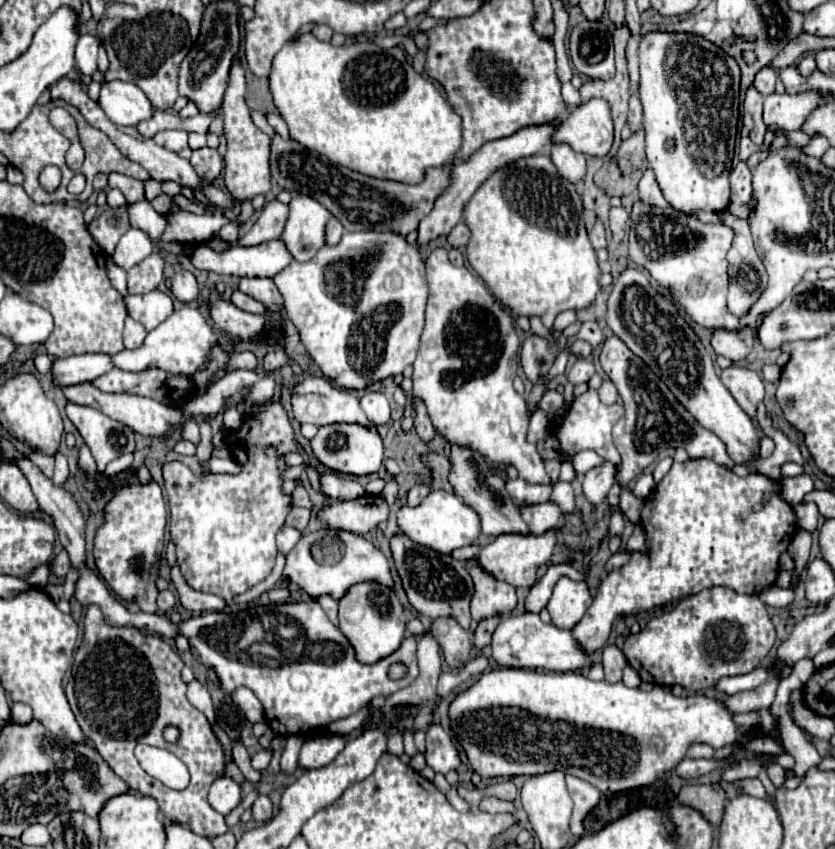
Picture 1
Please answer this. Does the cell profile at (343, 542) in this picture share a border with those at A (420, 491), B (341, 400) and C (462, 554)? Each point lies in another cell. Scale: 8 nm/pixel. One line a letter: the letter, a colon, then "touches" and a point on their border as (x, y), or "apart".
A: apart
B: apart
C: apart

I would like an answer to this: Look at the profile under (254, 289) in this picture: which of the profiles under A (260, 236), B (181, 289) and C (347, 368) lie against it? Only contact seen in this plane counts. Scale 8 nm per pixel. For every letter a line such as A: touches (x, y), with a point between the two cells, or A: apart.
A: apart
B: apart
C: touches (280, 294)

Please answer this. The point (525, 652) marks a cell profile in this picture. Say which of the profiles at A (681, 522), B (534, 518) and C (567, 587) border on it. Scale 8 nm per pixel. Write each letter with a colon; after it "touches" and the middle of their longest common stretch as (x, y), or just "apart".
A: touches (579, 642)
B: apart
C: touches (560, 628)

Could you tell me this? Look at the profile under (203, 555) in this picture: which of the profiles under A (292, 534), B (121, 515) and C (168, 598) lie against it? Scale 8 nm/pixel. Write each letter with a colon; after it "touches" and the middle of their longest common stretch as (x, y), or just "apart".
A: touches (275, 538)
B: touches (168, 509)
C: apart

